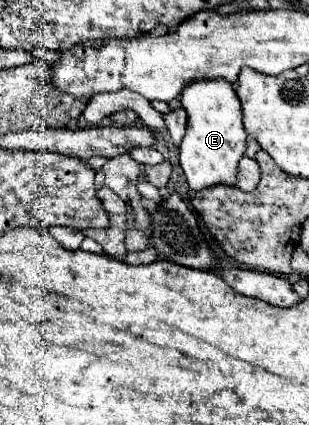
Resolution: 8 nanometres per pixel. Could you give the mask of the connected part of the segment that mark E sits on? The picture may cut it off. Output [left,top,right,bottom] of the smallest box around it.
[179,78,247,190]

